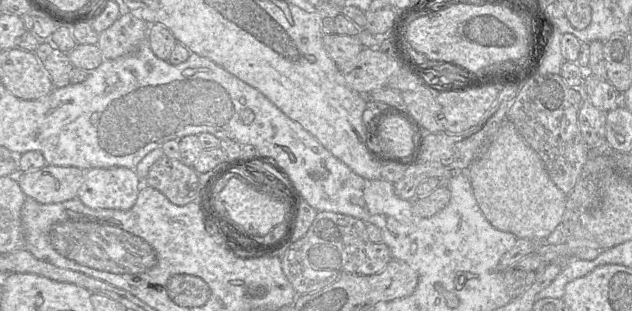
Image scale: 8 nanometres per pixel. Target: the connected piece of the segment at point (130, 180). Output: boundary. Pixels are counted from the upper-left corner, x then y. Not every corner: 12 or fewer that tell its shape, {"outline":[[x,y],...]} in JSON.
{"outline":[[126,167],[84,170],[78,197],[129,210],[145,183]]}

